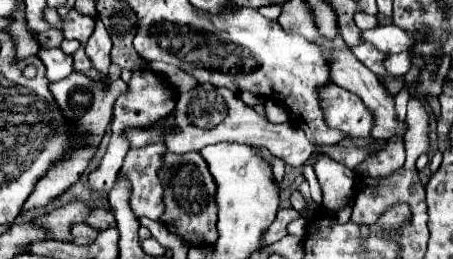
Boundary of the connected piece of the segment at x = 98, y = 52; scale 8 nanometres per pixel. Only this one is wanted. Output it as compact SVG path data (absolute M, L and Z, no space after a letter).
M96 16L96 28L94 28L94 34L90 36L90 40L86 42L86 54L92 62L92 66L102 74L102 82L106 82L106 76L108 76L108 68L110 68L110 48L112 48L112 42L110 42L110 36L104 28L104 24L98 20Z

